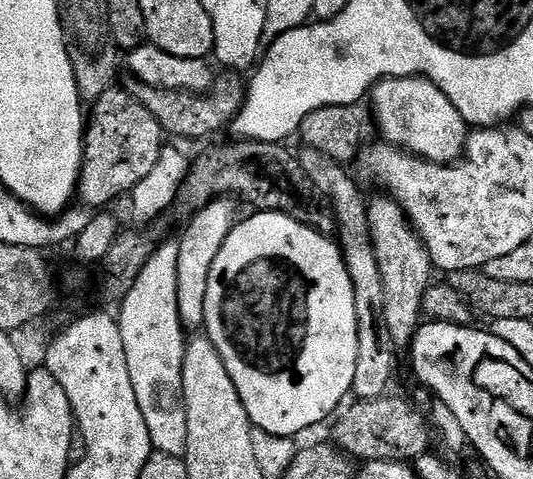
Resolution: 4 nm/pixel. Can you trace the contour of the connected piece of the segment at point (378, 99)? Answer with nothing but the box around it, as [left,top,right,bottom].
[371,77,467,165]

